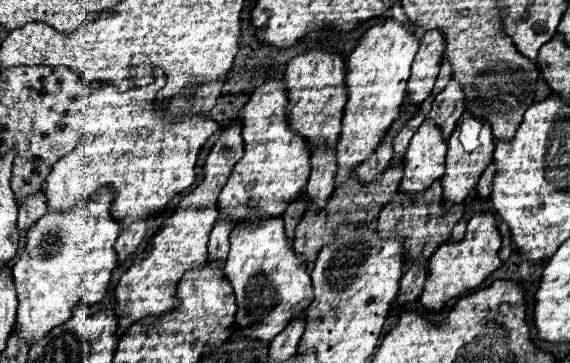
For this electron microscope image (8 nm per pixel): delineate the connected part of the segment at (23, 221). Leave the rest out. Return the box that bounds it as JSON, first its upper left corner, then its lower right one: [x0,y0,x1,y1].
[17,191,47,237]

